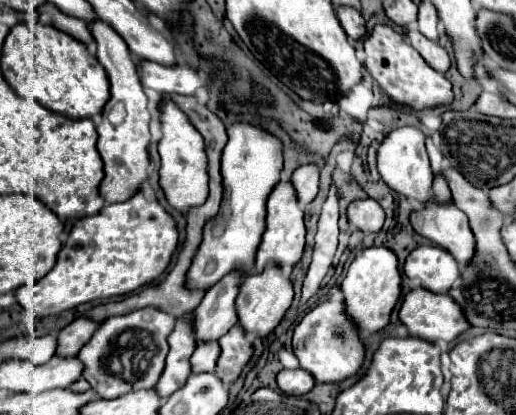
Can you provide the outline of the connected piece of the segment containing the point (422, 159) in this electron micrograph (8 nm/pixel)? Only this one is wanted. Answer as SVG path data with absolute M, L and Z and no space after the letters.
M399 127L393 129L377 149L377 169L381 179L397 193L415 199L425 205L431 199L431 181L433 171L429 165L429 157L425 151L425 135L419 127Z

